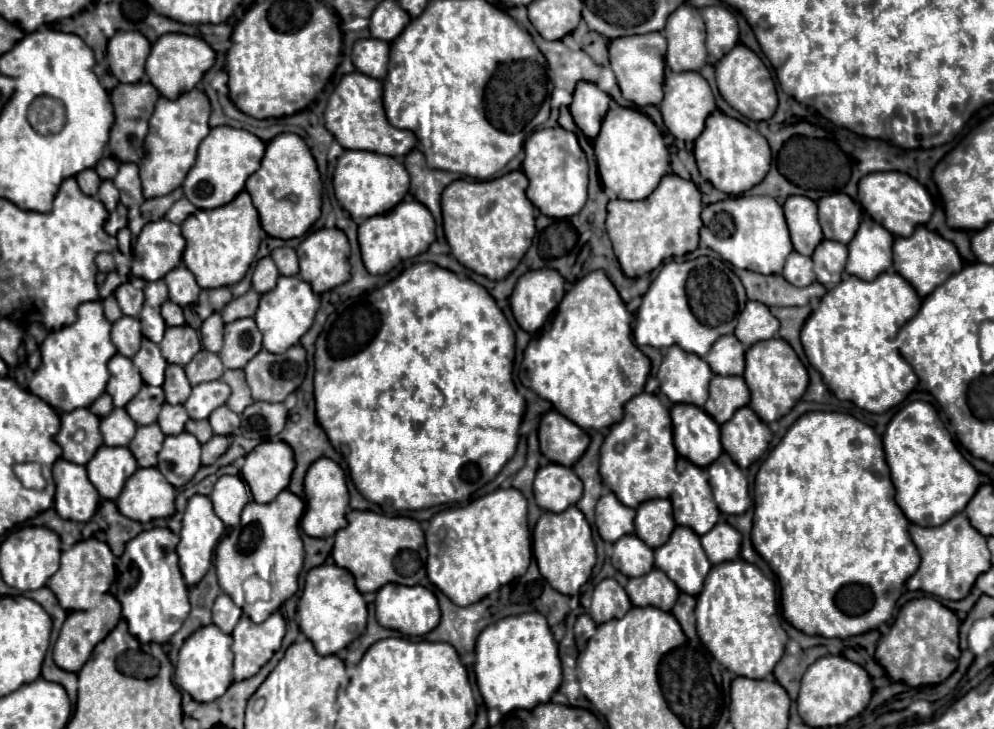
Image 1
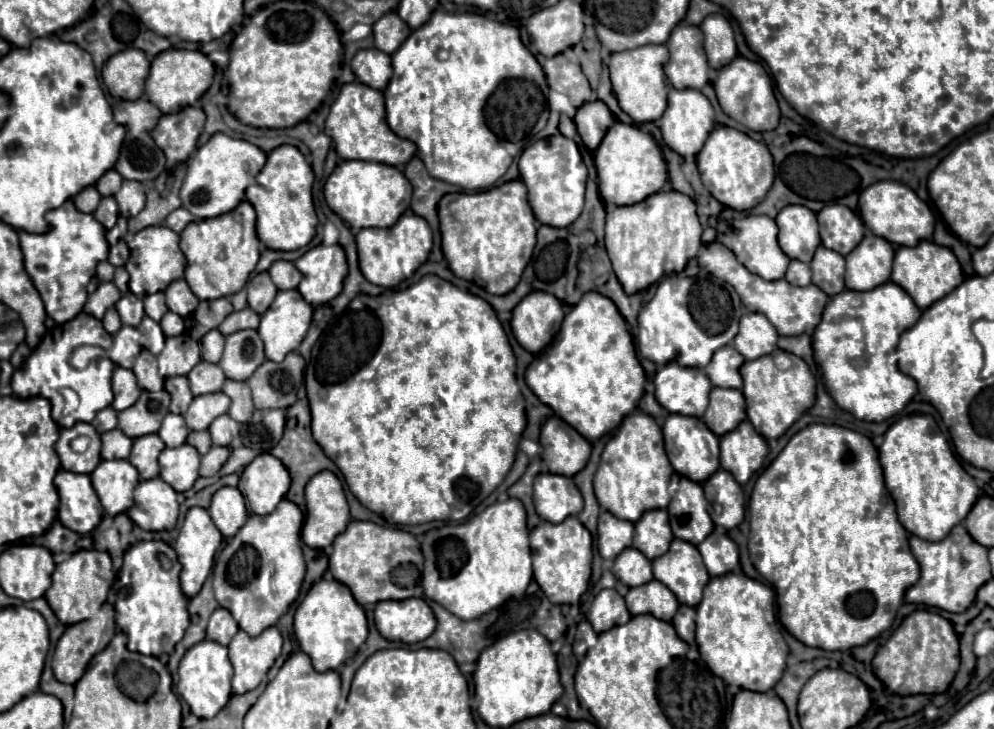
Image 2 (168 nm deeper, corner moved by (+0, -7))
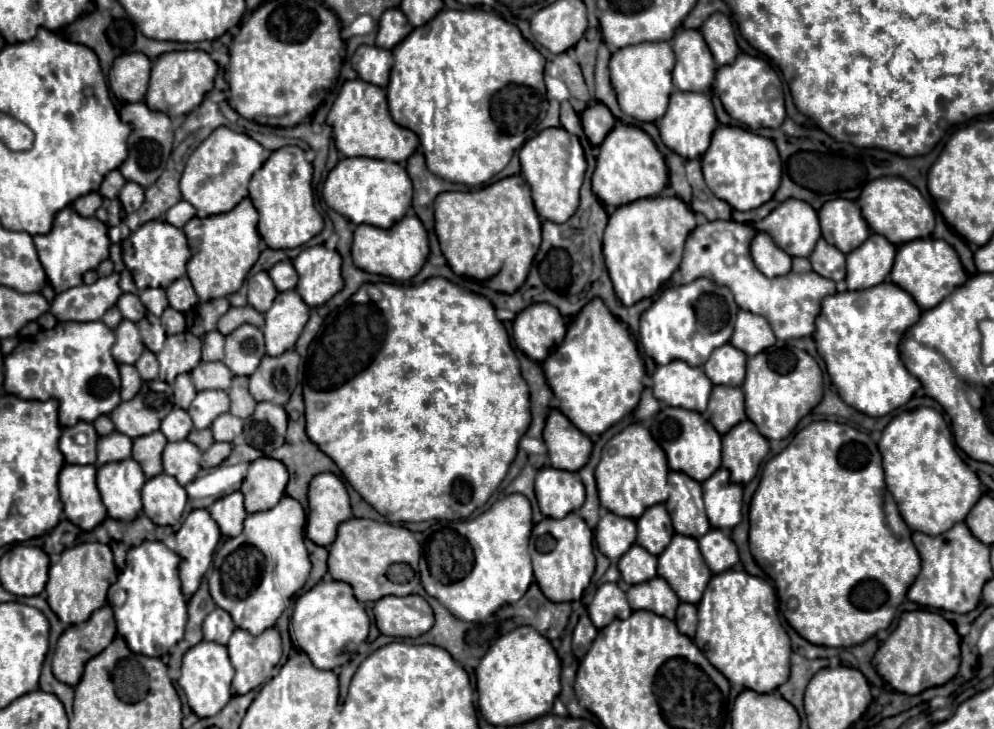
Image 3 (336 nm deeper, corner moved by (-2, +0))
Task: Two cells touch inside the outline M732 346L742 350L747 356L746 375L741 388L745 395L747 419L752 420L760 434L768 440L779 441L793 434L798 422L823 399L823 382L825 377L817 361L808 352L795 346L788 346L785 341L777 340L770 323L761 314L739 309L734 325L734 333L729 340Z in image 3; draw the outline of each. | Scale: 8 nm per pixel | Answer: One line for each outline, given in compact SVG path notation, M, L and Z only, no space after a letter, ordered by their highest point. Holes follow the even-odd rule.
M739 309L734 333L729 340L732 346L742 350L747 357L752 357L777 341L770 323L763 315Z
M779 340L755 356L747 357L745 380L741 385L745 411L747 419L756 424L768 441L791 436L798 422L822 401L825 374L816 362L808 352Z

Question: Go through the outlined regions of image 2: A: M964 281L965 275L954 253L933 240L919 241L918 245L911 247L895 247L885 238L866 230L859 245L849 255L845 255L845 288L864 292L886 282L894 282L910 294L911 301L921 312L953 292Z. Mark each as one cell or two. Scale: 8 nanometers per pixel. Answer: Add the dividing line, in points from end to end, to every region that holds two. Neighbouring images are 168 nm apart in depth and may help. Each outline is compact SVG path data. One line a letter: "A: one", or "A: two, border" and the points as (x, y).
A: two, border (896, 247), (891, 260), (891, 281)

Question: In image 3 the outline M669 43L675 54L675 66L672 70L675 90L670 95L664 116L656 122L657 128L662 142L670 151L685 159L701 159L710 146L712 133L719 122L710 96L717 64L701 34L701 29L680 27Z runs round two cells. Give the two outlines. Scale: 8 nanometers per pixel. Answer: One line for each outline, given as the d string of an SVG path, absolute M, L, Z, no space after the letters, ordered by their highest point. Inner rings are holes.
M680 27L669 40L675 54L672 80L675 89L712 92L717 64L704 40L701 29Z
M675 89L669 99L664 116L657 120L662 142L670 151L685 159L699 158L708 150L711 136L718 125L710 94L704 91L683 91Z

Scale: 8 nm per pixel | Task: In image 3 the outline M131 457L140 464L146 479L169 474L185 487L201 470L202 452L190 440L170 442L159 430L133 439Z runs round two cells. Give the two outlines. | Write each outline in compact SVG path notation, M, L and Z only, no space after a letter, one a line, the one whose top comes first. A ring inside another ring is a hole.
M160 429L133 439L131 457L140 464L146 479L163 474L161 455L167 443Z
M179 440L166 444L162 451L163 473L169 474L185 487L201 470L202 452L190 440Z

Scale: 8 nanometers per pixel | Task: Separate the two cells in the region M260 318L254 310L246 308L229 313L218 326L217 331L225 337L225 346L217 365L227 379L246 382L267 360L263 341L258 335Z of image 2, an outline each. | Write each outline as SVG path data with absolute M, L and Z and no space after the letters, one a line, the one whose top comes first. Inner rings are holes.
M250 308L234 311L229 313L224 321L220 323L217 331L220 331L226 338L231 333L236 333L236 331L242 331L244 329L258 330L260 318L261 316Z
M244 329L226 336L223 355L217 365L227 379L246 382L254 374L267 360L262 342L258 330Z

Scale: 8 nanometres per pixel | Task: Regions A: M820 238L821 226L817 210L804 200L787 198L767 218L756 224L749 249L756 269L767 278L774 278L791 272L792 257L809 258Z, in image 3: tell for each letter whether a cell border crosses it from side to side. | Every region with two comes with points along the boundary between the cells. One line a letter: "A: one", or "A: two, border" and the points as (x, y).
A: two, border (756, 229), (765, 230), (773, 241), (791, 257)

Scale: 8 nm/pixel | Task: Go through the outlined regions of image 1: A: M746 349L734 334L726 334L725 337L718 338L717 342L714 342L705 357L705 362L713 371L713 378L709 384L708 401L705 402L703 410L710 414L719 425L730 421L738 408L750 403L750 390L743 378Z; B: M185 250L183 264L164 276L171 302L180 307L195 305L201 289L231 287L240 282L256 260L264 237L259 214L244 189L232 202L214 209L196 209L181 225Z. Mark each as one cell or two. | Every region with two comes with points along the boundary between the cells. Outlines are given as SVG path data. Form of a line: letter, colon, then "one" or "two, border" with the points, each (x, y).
A: two, border (713, 375), (734, 374), (742, 376)
B: two, border (183, 262), (195, 278), (195, 282), (201, 288)

